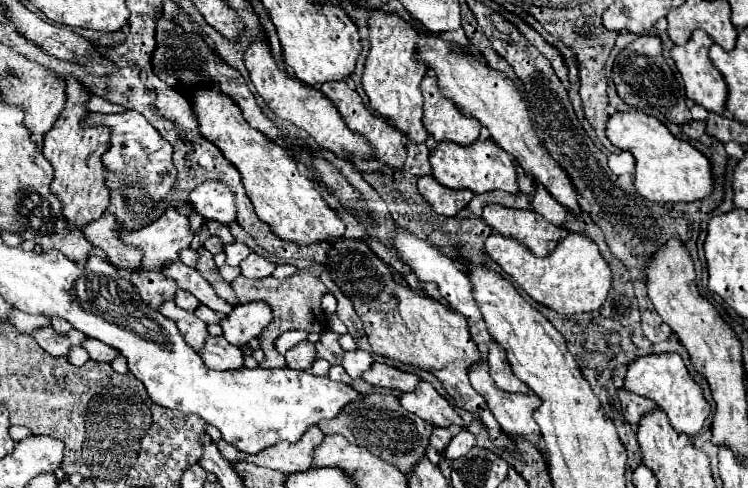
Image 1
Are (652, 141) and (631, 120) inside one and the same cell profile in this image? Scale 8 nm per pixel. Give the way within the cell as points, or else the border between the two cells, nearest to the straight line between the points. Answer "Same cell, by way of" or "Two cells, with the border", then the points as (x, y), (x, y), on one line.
Same cell, by way of (640, 132)

